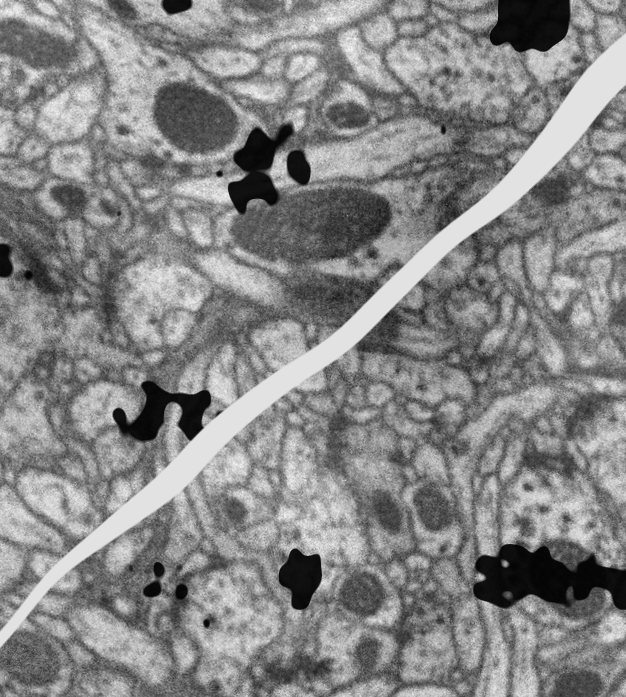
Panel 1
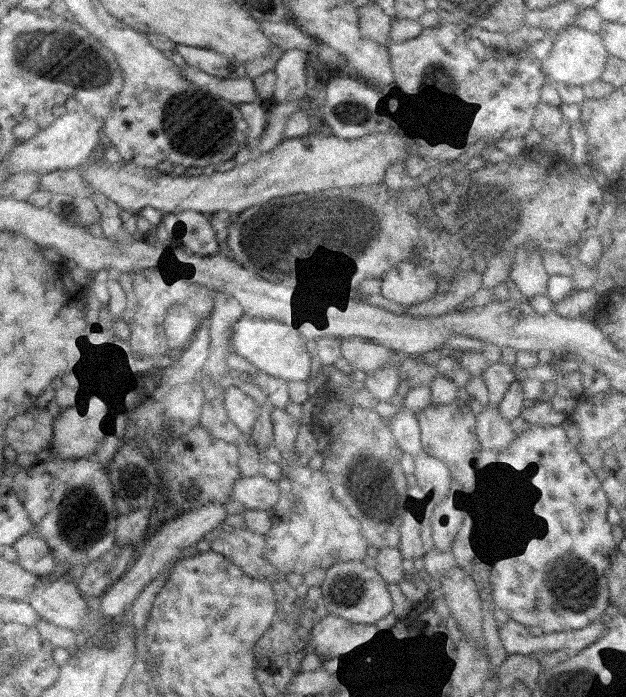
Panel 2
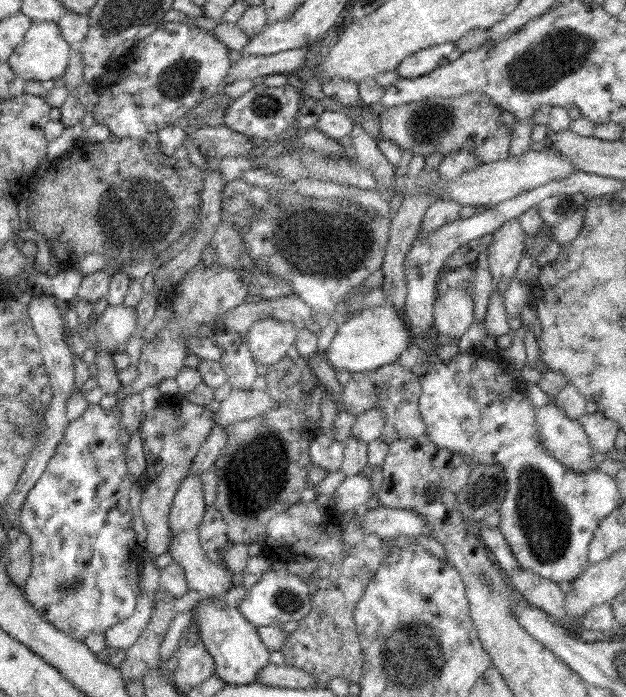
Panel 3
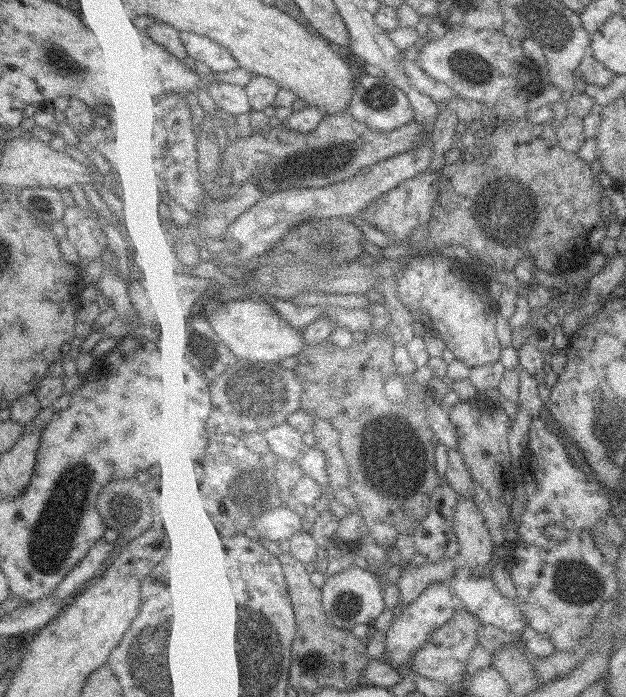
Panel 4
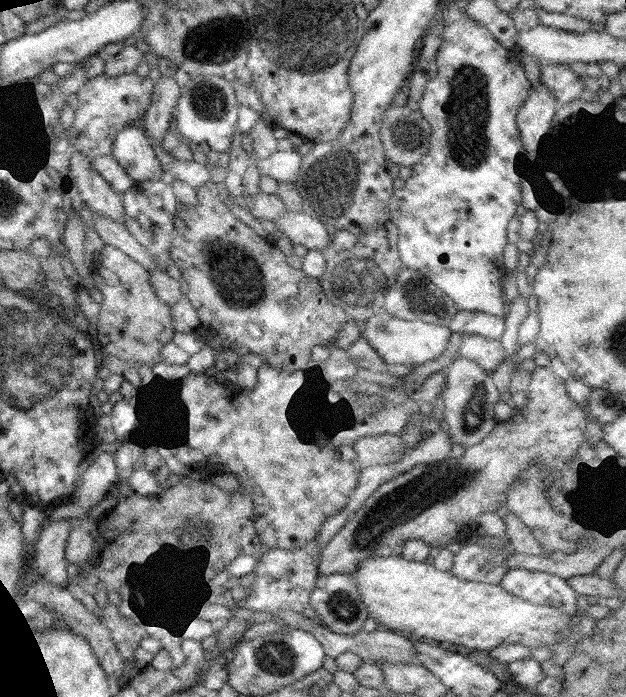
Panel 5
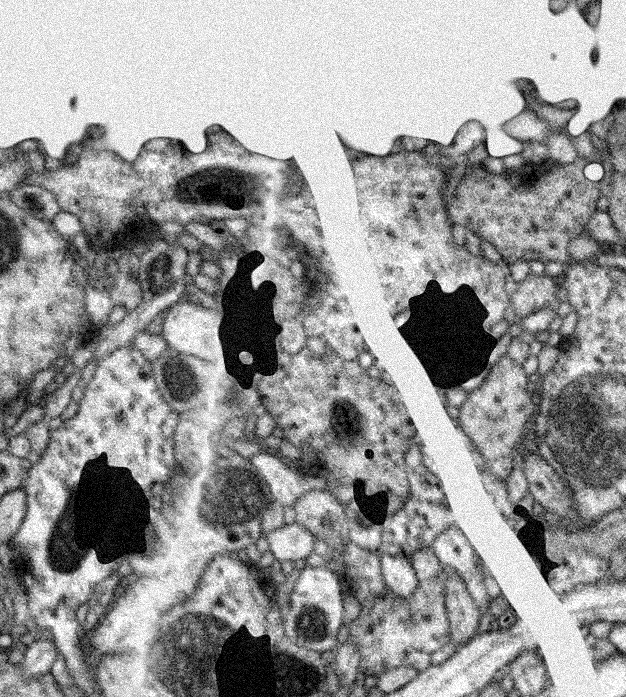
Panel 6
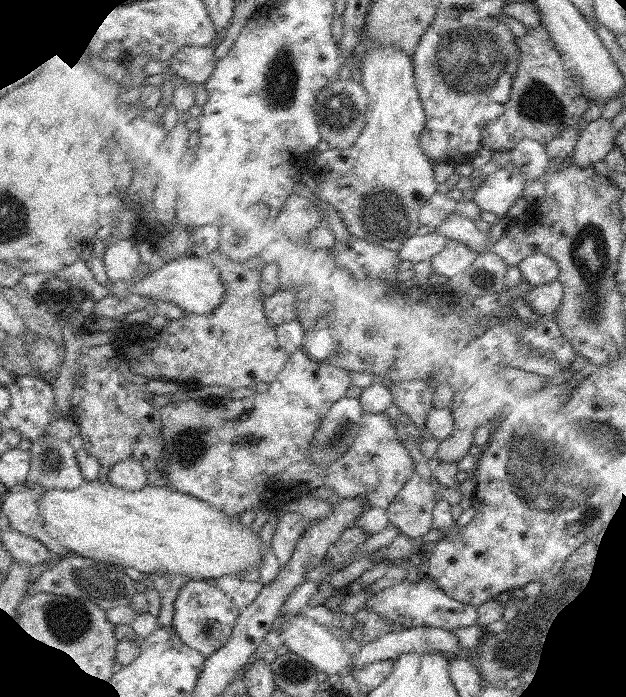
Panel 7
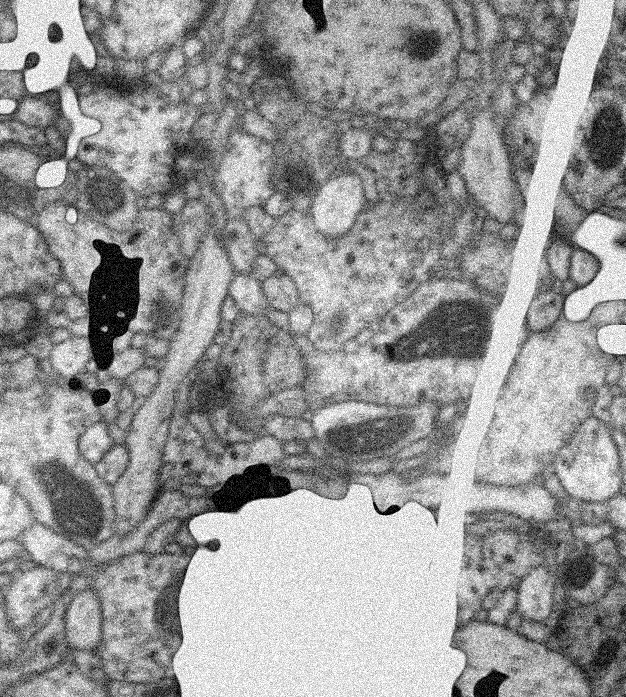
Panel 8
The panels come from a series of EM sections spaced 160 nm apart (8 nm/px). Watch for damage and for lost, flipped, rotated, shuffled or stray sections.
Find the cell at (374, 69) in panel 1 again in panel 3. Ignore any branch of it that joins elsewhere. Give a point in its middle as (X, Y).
(318, 15)

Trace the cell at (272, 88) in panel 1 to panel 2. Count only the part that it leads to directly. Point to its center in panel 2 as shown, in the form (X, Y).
(241, 90)

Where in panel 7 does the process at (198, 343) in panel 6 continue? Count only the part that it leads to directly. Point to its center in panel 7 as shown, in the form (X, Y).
(194, 283)

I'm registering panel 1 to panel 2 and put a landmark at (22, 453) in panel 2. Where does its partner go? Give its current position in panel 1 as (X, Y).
(17, 447)

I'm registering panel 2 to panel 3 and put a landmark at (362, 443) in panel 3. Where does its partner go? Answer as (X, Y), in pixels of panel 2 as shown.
(263, 443)

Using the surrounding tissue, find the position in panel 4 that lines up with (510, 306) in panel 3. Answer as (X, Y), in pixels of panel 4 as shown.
(100, 309)

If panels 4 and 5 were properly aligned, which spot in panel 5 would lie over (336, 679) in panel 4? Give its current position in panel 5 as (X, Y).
(193, 37)

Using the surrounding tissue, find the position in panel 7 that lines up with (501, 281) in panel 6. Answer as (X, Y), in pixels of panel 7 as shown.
(386, 502)

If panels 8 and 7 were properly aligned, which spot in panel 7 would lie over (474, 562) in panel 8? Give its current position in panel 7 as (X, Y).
(356, 594)

